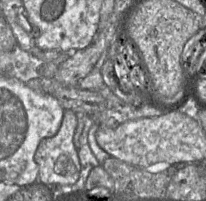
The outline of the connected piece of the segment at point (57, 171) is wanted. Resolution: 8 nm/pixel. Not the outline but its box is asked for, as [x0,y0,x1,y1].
[35,110,81,185]

